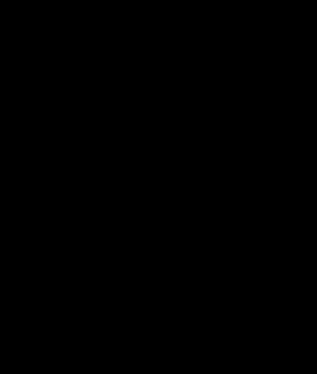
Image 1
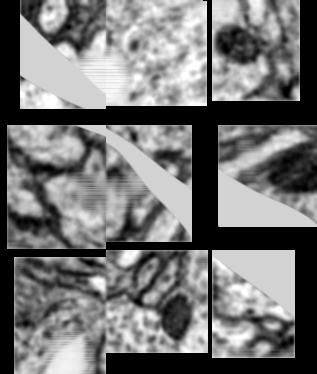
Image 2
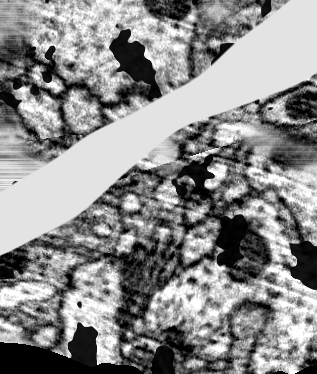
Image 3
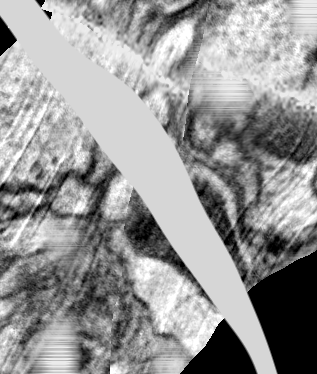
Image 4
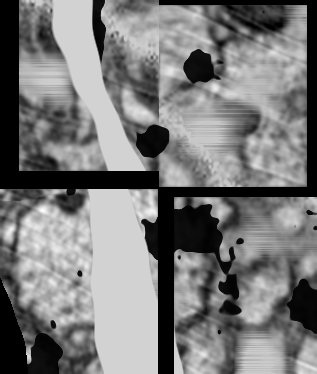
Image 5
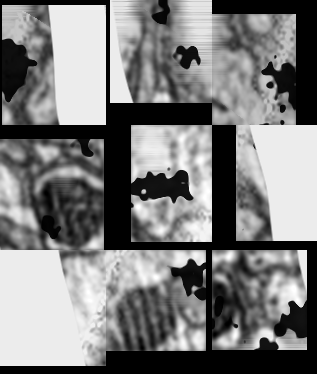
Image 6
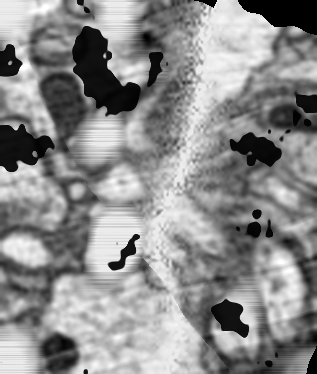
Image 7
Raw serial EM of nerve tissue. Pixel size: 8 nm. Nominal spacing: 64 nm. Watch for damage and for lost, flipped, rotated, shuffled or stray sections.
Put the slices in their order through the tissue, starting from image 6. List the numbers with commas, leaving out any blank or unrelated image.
6, 4, 7, 3, 5, 2

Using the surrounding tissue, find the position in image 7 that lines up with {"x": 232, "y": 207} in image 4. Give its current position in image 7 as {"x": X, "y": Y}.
{"x": 143, "y": 101}

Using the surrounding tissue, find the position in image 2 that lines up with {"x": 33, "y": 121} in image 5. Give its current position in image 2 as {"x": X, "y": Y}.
{"x": 289, "y": 63}

